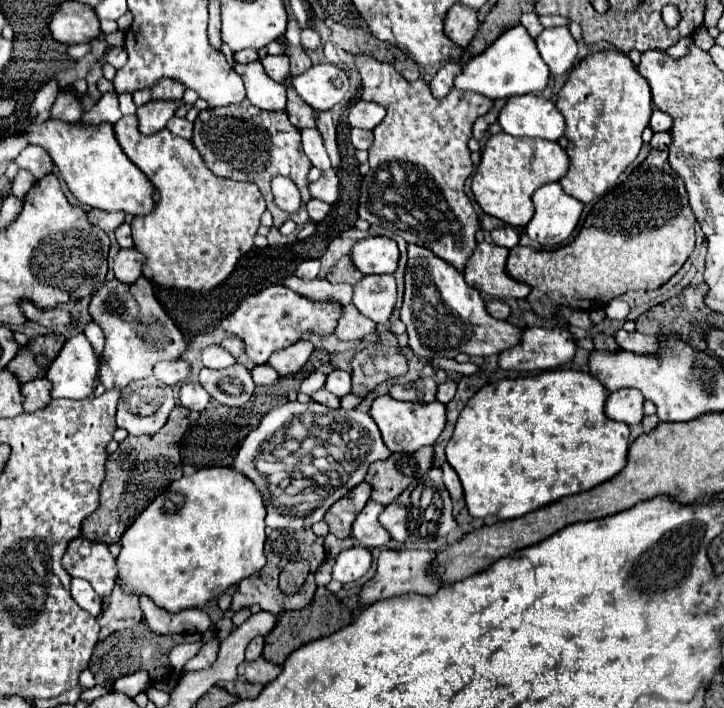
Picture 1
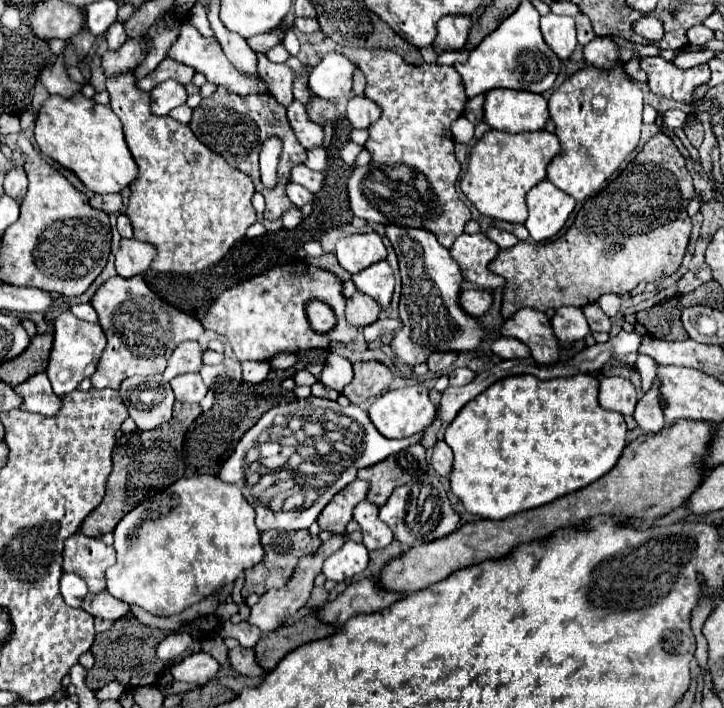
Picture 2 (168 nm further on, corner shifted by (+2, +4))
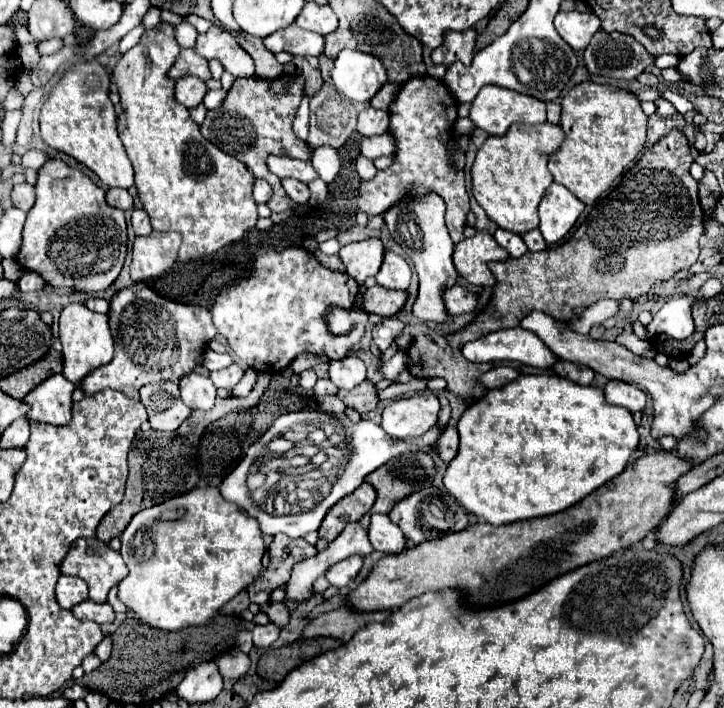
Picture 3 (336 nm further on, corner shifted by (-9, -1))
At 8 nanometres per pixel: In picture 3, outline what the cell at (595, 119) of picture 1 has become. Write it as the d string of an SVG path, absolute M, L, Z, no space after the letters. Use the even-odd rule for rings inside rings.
M581 82L573 86L561 102L561 128L565 132L565 140L561 148L549 156L549 172L555 182L569 188L583 204L593 204L613 184L613 180L637 160L645 144L647 116L643 114L635 94L607 84Z

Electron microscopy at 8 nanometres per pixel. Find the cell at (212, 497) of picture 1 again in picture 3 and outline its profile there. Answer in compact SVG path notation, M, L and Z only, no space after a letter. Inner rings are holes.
M207 486L193 488L183 496L141 510L123 530L119 552L129 568L129 574L119 582L119 600L141 622L159 630L175 632L189 626L207 626L223 604L245 590L261 574L265 542L255 518L247 516L239 506L223 500L215 486Z

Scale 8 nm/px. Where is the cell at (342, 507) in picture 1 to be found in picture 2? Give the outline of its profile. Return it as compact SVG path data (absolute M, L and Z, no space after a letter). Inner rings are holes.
M356 479L344 491L340 491L340 495L334 495L332 503L328 503L328 507L324 507L324 511L320 513L320 527L332 533L344 533L348 521L352 519L354 507L366 499L368 487L370 483Z

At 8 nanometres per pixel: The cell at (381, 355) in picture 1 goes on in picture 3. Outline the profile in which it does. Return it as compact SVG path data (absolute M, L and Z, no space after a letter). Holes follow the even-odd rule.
M363 382L353 390L339 390L337 396L343 400L343 404L347 408L357 410L359 414L375 410L375 406L379 402L377 400L377 390L375 390L375 386L371 382Z

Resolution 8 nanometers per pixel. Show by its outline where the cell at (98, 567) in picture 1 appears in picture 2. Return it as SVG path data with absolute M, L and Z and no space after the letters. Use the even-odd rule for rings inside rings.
M74 533L64 541L64 563L62 569L66 573L80 575L90 593L100 593L106 589L104 573L108 567L116 563L114 547L104 545L96 537L86 537L82 533Z

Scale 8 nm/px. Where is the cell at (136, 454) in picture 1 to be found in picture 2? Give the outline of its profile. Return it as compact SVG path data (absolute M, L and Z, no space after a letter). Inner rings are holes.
M174 403L174 415L168 423L152 429L134 433L132 441L118 443L112 455L112 473L106 483L106 495L96 507L88 519L82 523L82 533L88 537L100 537L104 533L112 533L114 527L120 523L120 519L130 513L134 507L138 507L142 501L148 501L158 491L164 491L170 483L180 479L184 475L184 459L182 459L182 441L184 433L192 425L192 421L202 413L200 405L186 405L186 403Z

